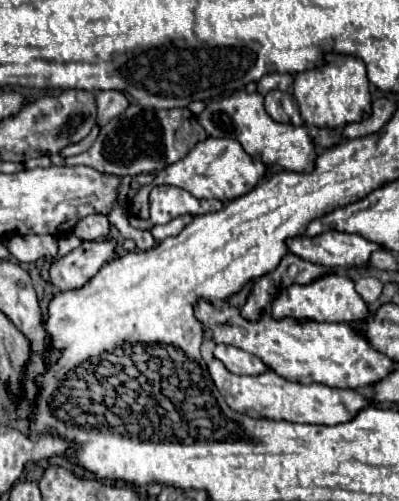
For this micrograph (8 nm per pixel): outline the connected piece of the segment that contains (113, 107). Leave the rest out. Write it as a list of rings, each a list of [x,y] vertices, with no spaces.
[[[99,91],[97,93],[97,107],[99,107],[97,125],[103,127],[103,125],[107,125],[107,121],[125,113],[125,109],[129,107],[129,101],[119,91]]]

